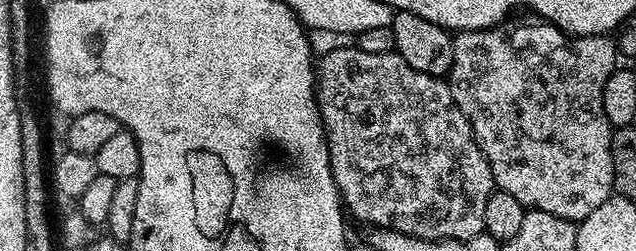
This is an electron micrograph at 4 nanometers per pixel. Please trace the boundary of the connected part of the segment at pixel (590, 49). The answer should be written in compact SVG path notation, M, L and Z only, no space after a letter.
M537 23L541 25L521 25L508 33L505 27L492 29L463 29L453 37L453 62L447 74L449 90L463 115L473 128L473 138L479 143L483 155L493 172L493 184L500 192L519 199L526 210L538 209L547 211L547 215L559 215L559 219L567 219L580 223L595 211L595 207L602 205L608 197L614 196L613 164L611 163L611 143L613 142L614 126L609 124L607 115L603 111L603 83L618 68L617 45L609 35L595 37L575 37L558 29L556 25Z

